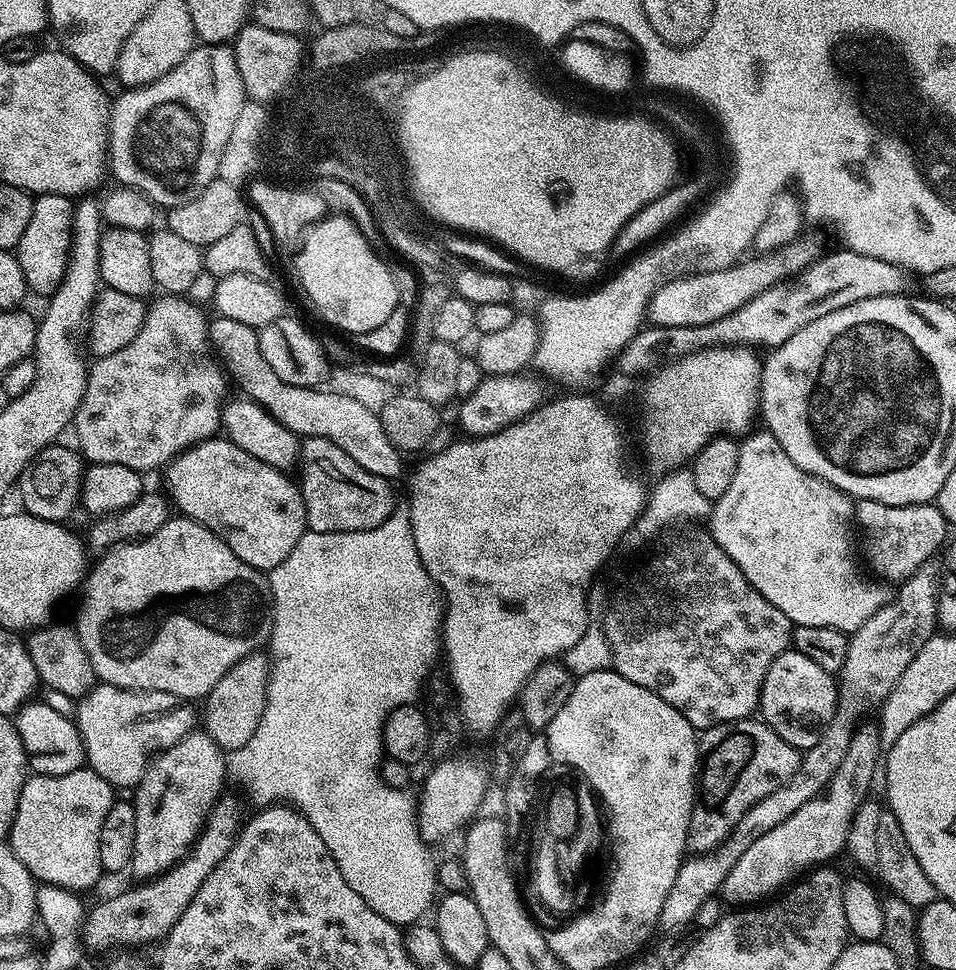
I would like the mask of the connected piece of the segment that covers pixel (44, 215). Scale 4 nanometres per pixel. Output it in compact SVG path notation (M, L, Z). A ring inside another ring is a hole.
M49 192L33 199L30 222L14 250L18 266L28 283L29 293L37 292L41 298L47 298L56 293L58 286L62 286L68 255L72 249L73 207L73 201L69 197Z

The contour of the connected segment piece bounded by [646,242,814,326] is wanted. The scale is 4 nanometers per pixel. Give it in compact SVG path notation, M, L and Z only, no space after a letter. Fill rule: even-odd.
M803 242L788 244L777 253L755 257L756 260L741 259L722 270L713 272L694 272L691 276L679 276L666 282L653 294L648 303L646 320L652 326L706 326L734 314L750 298L762 294L770 286L797 276L814 259L814 253Z

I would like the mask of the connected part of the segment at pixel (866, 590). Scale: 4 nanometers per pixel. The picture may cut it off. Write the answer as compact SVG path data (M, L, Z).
M767 430L759 431L760 432L754 433L753 436L745 435L743 437L745 440L741 439L739 441L740 453L738 454L738 470L734 473L730 490L726 490L726 494L722 494L722 498L715 501L712 505L710 517L712 537L716 539L718 546L722 546L722 550L726 550L726 554L730 554L730 558L740 567L742 574L746 574L746 578L749 582L752 583L770 603L774 606L778 606L778 610L782 610L782 614L786 614L786 618L790 618L793 625L834 626L843 632L849 634L854 633L866 622L866 618L873 616L883 604L888 603L888 601L892 599L894 592L887 583L881 582L871 575L868 575L869 577L863 576L863 574L856 569L855 562L852 561L852 528L854 532L853 497L846 495L842 490L838 490L830 482L826 482L822 478L818 478L814 474L810 474L806 470L794 466L794 462L790 462L790 457L787 456L786 450L782 450L782 446L778 446L778 438L774 438L774 434L770 434Z

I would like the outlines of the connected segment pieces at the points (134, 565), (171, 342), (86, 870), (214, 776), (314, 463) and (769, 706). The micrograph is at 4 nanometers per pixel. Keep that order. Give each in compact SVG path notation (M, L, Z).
M177 515L170 518L154 534L144 537L143 540L121 544L101 555L96 565L91 565L90 571L82 581L80 609L76 612L74 627L90 662L94 666L97 677L103 683L113 684L119 688L131 688L133 692L165 692L174 694L180 700L189 702L207 698L210 690L218 686L218 682L230 670L230 666L246 658L251 652L261 647L260 643L267 641L272 634L272 588L268 584L268 577L259 568L252 568L222 538L218 538L206 526L189 520L187 516Z
M164 294L159 298L151 301L138 338L130 346L122 346L118 354L99 357L89 369L84 397L74 421L75 443L85 461L130 466L130 470L148 474L151 468L163 469L193 444L213 439L221 431L226 376L221 365L212 356L213 361L208 357L209 317L204 317L181 295Z
M85 766L61 776L29 775L22 786L22 794L18 798L18 810L14 814L14 826L10 837L11 850L40 884L53 884L59 888L83 893L84 888L94 887L99 882L100 876L102 877L100 835L102 822L106 822L106 814L110 814L110 806L113 803L112 785L106 782L106 778L99 776L93 768Z
M193 730L181 738L167 752L161 752L149 763L148 771L134 789L136 806L136 833L134 834L134 854L130 865L140 878L151 878L160 875L168 868L173 868L191 848L197 836L204 828L206 818L212 807L220 799L226 778L226 756L207 734Z
M307 437L300 446L298 487L306 506L306 522L314 532L361 532L376 528L393 512L393 486L370 474L332 440Z
M795 650L778 654L778 658L770 662L760 691L758 712L763 723L774 729L787 744L798 750L814 746L824 733L824 727L835 716L837 707L838 684L833 673L822 670L822 666Z

